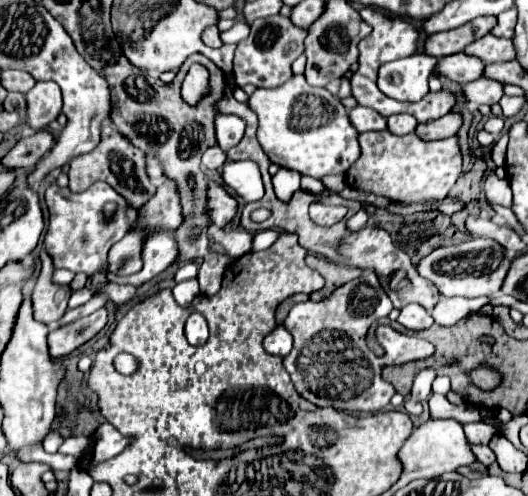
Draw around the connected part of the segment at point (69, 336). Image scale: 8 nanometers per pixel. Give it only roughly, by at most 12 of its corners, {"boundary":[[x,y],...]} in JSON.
{"boundary":[[102,307],[48,333],[50,357],[62,359],[108,323]]}

